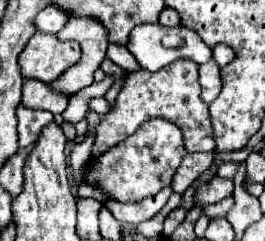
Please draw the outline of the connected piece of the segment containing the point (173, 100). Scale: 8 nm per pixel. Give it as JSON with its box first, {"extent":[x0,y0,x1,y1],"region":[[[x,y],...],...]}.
{"extent":[91,59,215,157],"region":[[[179,59],[179,61],[173,61],[169,67],[163,67],[161,71],[155,71],[155,73],[149,73],[145,69],[129,73],[117,95],[113,109],[97,125],[97,135],[91,147],[91,157],[103,155],[111,147],[121,143],[129,135],[133,135],[143,123],[155,117],[169,119],[171,123],[181,127],[187,153],[215,151],[209,105],[201,99],[201,87],[197,83],[197,69],[199,69],[197,63],[189,59]]]}

